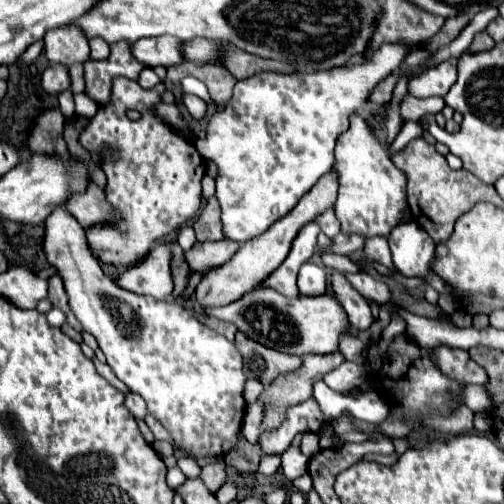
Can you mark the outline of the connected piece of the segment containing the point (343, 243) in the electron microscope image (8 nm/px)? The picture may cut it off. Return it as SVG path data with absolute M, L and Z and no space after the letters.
M340 232L340 234L334 236L334 246L332 246L330 252L350 256L350 254L362 250L364 242L366 242L366 238L360 238L358 234L344 234L344 232Z

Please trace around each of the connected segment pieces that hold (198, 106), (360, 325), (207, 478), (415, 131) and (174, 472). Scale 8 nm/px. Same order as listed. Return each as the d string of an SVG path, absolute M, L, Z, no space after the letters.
M186 94L186 96L184 96L184 106L186 106L188 112L192 114L192 118L196 118L196 120L202 120L202 118L206 116L206 110L208 110L206 102L200 100L198 96L192 96L192 94Z
M340 270L332 272L332 292L334 292L336 300L342 304L342 308L346 310L350 324L358 330L368 330L370 324L374 322L370 306L368 306L366 298L360 296L352 288L352 284L344 278L344 272L340 272Z
M217 457L209 464L202 468L200 478L204 480L204 484L210 488L210 492L216 492L224 480L226 480L226 463L223 457Z
M405 121L392 145L387 149L390 157L402 150L411 140L422 136L423 130L419 122Z
M170 468L170 470L168 470L166 482L168 482L168 486L170 486L172 490L176 490L178 486L182 486L186 480L188 480L188 478L182 474L182 470L180 470L180 468Z

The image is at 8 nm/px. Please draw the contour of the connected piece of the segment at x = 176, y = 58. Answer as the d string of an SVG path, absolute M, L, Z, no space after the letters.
M160 36L160 38L142 38L140 42L134 42L130 46L130 52L132 56L148 66L148 68L154 68L154 66L168 66L168 64L176 64L176 62L182 62L182 56L180 56L180 38L172 38L172 36Z

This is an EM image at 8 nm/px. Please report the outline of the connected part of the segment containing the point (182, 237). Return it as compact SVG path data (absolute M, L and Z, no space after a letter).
M186 226L180 234L178 234L178 244L182 246L184 251L190 250L196 242L196 236L194 230L190 226Z

